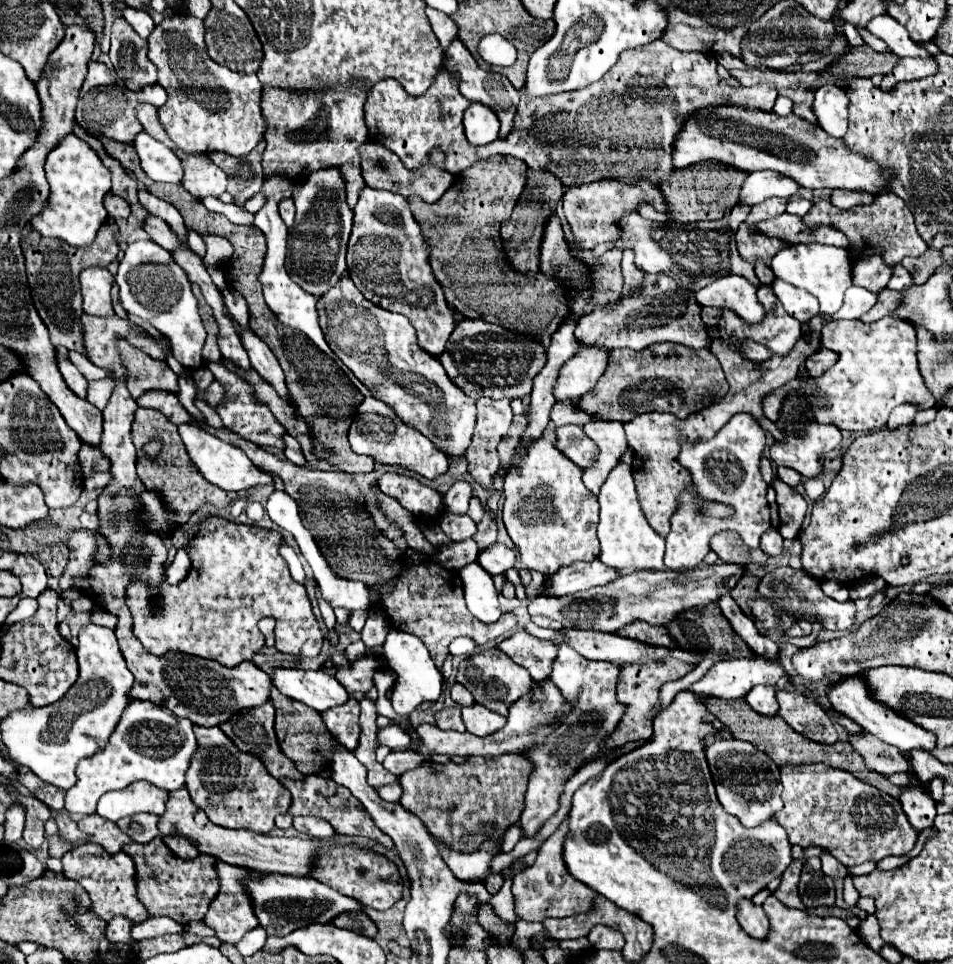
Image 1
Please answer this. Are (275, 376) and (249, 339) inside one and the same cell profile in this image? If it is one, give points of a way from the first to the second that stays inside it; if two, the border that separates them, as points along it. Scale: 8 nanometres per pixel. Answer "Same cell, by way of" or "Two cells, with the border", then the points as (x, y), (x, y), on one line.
Same cell, by way of (261, 357)

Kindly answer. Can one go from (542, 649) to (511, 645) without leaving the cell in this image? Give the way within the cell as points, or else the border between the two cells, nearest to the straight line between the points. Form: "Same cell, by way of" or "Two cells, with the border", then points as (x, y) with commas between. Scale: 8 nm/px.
Same cell, by way of (527, 644)

